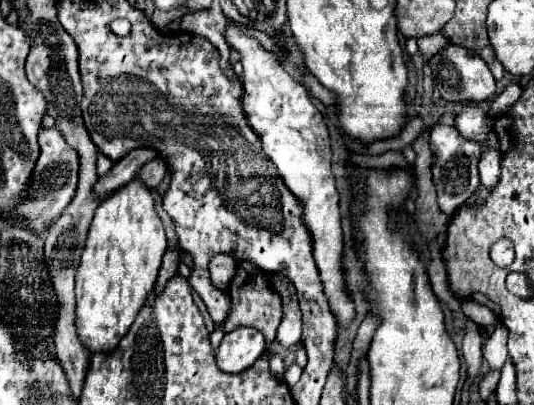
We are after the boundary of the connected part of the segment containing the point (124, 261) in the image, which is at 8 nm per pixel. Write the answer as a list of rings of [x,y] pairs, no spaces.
[[[133,180],[125,190],[117,190],[109,202],[103,202],[95,210],[95,218],[89,226],[89,234],[85,240],[85,248],[81,254],[81,264],[75,274],[75,328],[81,344],[91,352],[111,352],[117,348],[121,338],[127,334],[131,324],[135,322],[137,312],[143,308],[149,292],[157,282],[157,274],[161,268],[161,258],[167,250],[167,238],[163,230],[163,222],[153,206],[151,192],[141,186],[141,182]]]

